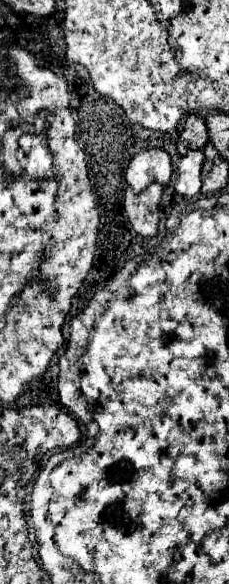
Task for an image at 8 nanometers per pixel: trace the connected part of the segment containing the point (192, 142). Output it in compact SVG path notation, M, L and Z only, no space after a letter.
M189 114L185 128L177 140L177 152L183 156L187 150L201 150L207 142L207 128L205 128L205 118L199 114Z

